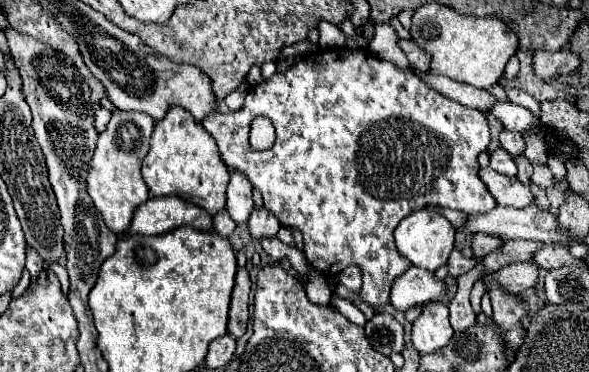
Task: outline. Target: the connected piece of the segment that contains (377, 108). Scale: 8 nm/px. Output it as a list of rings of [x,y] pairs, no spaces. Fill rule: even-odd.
[[[327,48],[327,50],[319,50],[313,56],[309,56],[307,60],[299,60],[295,62],[289,70],[285,70],[283,74],[275,74],[273,78],[253,86],[247,92],[245,104],[241,110],[237,112],[213,112],[207,114],[205,120],[201,122],[201,126],[213,136],[213,140],[217,142],[219,154],[223,164],[229,168],[229,172],[241,172],[245,174],[245,178],[251,182],[253,188],[257,188],[263,194],[263,204],[269,212],[273,212],[273,216],[281,222],[281,226],[289,226],[289,228],[297,228],[303,232],[303,240],[305,240],[305,256],[309,258],[311,266],[319,272],[323,272],[327,278],[337,276],[343,268],[347,266],[359,266],[363,270],[363,288],[361,288],[361,298],[369,304],[381,306],[389,302],[389,290],[393,280],[403,274],[411,264],[397,252],[395,242],[393,242],[393,230],[395,226],[409,216],[413,210],[419,208],[427,208],[427,206],[441,206],[441,208],[453,208],[453,210],[461,210],[461,212],[489,212],[493,210],[493,206],[497,204],[493,200],[493,196],[489,194],[489,190],[485,188],[485,184],[479,180],[479,162],[477,156],[481,152],[487,150],[489,146],[489,128],[487,128],[487,120],[485,114],[473,108],[467,108],[459,102],[453,102],[445,96],[441,96],[437,90],[429,88],[421,78],[417,78],[413,72],[401,72],[397,70],[391,62],[383,62],[377,56],[373,56],[371,52],[365,50],[349,50],[349,48]],[[257,116],[265,116],[273,122],[275,126],[275,142],[271,148],[267,150],[253,150],[249,144],[249,130],[251,130],[251,122]]]

